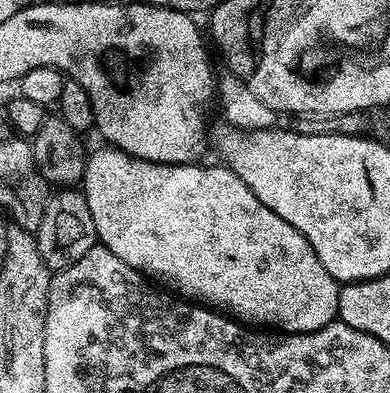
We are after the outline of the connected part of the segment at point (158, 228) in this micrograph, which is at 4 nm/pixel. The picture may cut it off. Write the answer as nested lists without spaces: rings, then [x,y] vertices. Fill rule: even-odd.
[[[101,146],[89,153],[86,157],[86,169],[80,181],[80,191],[86,196],[88,209],[91,210],[92,220],[95,223],[95,234],[100,241],[101,247],[112,250],[120,262],[128,262],[137,272],[157,282],[163,289],[177,294],[187,302],[195,305],[221,312],[224,316],[229,316],[246,326],[261,326],[266,330],[277,330],[283,334],[293,334],[295,332],[315,332],[324,326],[335,323],[338,314],[338,289],[339,281],[324,270],[324,262],[316,258],[316,250],[280,214],[268,210],[252,190],[240,179],[232,169],[225,166],[209,168],[206,162],[195,162],[193,164],[161,164],[160,162],[148,162],[135,156],[130,156],[126,152],[121,152],[119,148]]]

